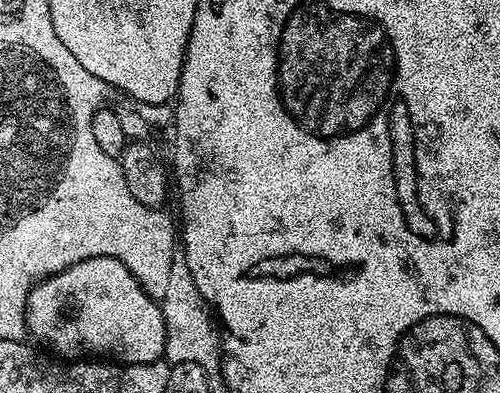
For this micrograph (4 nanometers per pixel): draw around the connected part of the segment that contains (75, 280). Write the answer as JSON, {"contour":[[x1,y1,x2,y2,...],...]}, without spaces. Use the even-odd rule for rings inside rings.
{"contour":[[106,256,87,258,34,284,25,307,25,326,34,341,42,340,50,353,58,352,53,354,65,356,61,358,69,362,82,358,108,358,118,364,156,364,165,354,167,330,160,303,147,295,135,274,131,274,123,262]]}

